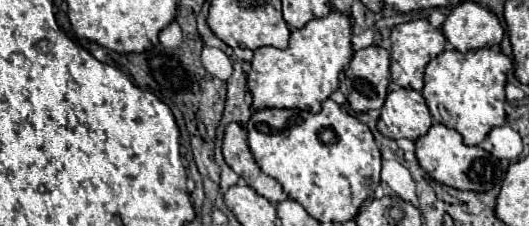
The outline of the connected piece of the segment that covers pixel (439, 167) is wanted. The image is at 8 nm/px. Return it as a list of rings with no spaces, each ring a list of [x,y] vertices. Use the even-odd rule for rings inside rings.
[[[433,124],[431,130],[415,142],[415,146],[417,146],[415,154],[421,168],[439,184],[445,184],[457,190],[489,192],[503,178],[503,166],[493,154],[485,152],[479,146],[465,146],[461,140],[461,134],[443,124]]]

